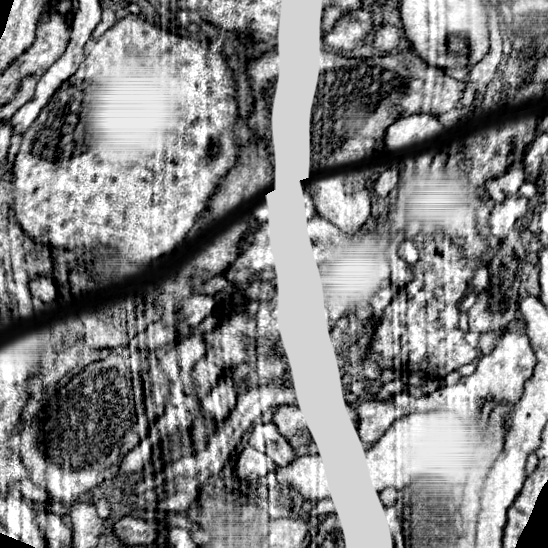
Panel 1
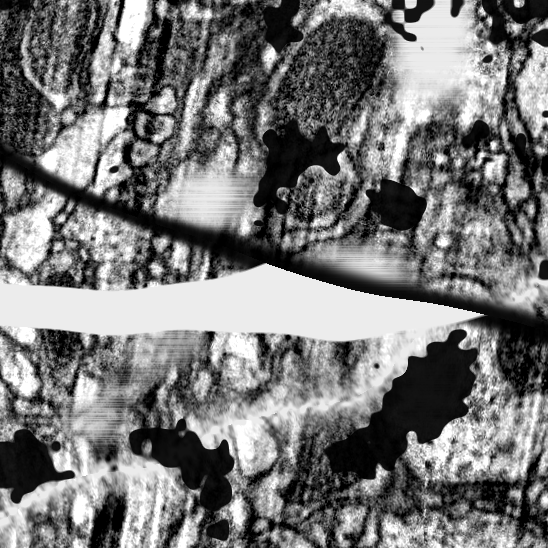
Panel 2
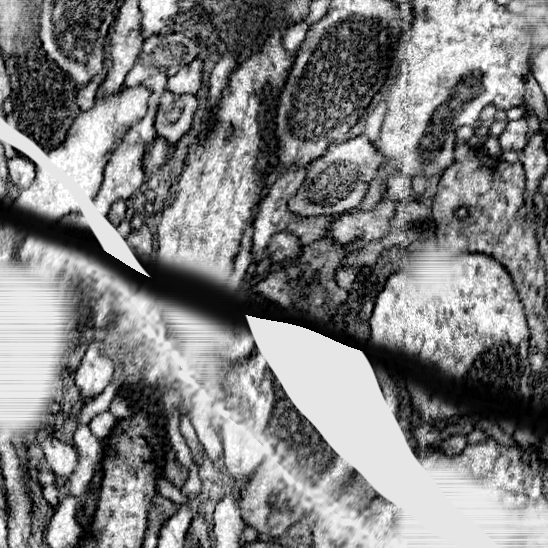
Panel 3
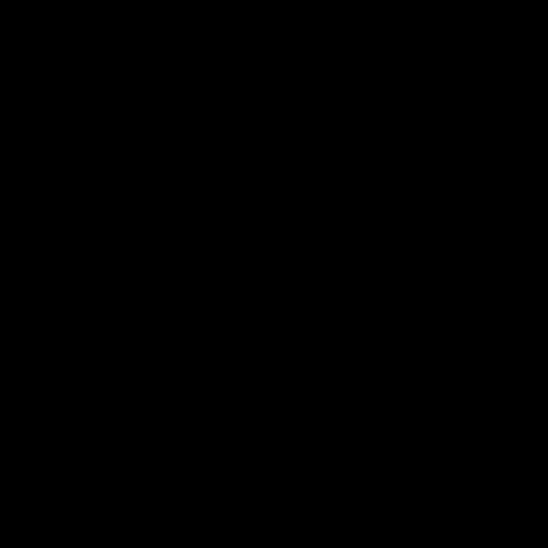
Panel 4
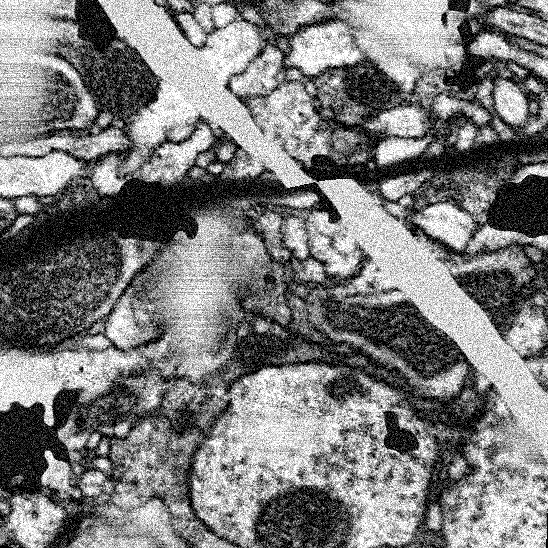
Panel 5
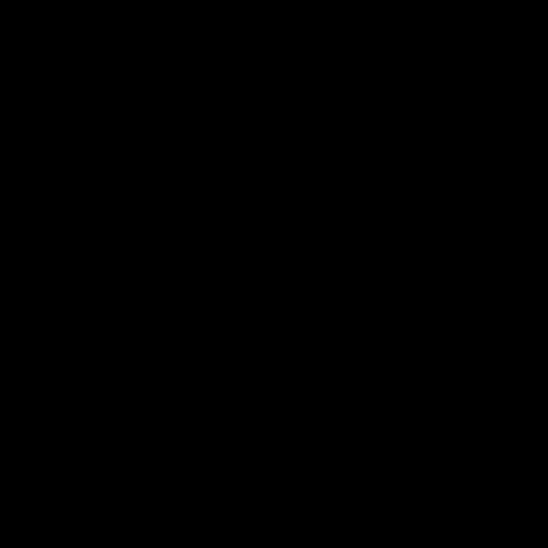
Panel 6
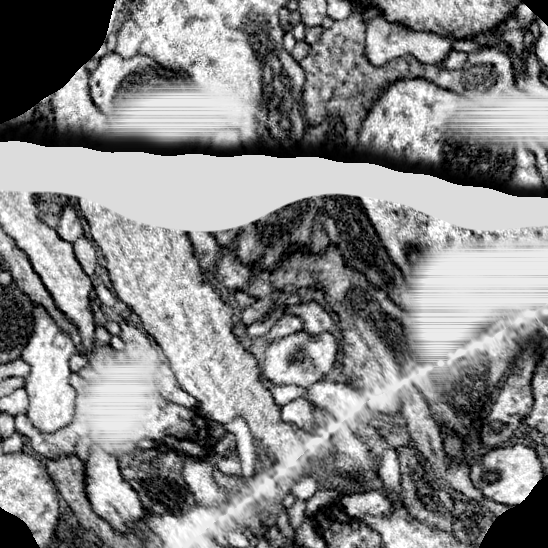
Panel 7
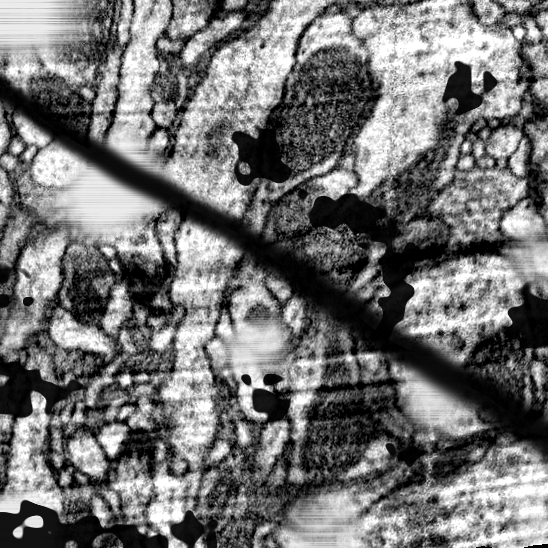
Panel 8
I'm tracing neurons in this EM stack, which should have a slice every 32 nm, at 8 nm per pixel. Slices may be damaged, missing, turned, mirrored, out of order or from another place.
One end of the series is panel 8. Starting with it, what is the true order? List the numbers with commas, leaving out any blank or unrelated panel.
8, 7, 5, 3, 2, 1

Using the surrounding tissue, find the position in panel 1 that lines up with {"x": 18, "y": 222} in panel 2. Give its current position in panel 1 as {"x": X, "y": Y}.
{"x": 508, "y": 384}

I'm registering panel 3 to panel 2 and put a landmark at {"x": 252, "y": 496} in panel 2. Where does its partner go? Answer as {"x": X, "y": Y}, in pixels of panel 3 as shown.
{"x": 237, "y": 504}

